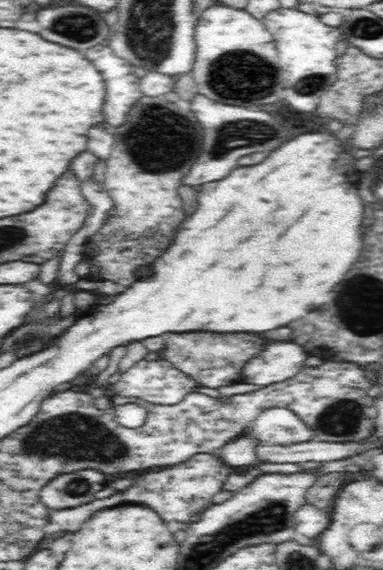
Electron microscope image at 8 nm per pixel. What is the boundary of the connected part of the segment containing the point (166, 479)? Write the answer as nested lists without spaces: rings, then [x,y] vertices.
[[[196,454],[190,460],[182,462],[182,464],[174,464],[174,466],[164,466],[156,472],[146,472],[146,474],[138,474],[132,478],[132,486],[116,492],[104,500],[92,500],[90,504],[80,504],[76,508],[64,508],[58,510],[50,516],[52,522],[60,524],[60,530],[66,532],[74,532],[78,530],[94,512],[104,510],[104,508],[114,508],[114,506],[122,506],[122,504],[140,504],[146,508],[152,508],[158,518],[162,522],[191,522],[197,517],[202,510],[211,505],[211,498],[217,492],[222,490],[224,482],[228,480],[228,476],[234,474],[234,467],[220,462],[216,455],[212,454]]]

